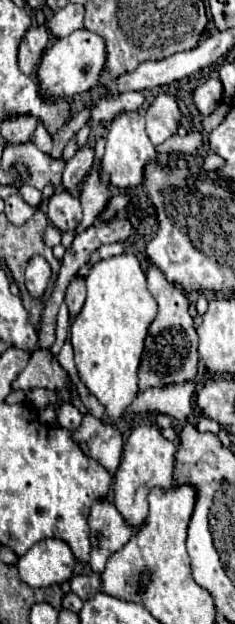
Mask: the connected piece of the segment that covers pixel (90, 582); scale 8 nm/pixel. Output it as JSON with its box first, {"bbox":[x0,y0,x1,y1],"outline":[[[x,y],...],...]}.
{"bbox":[70,573,100,601],"outline":[[[96,573],[76,575],[76,577],[70,579],[70,589],[72,589],[72,593],[78,593],[78,597],[82,601],[84,599],[90,599],[100,589],[100,577]]]}

